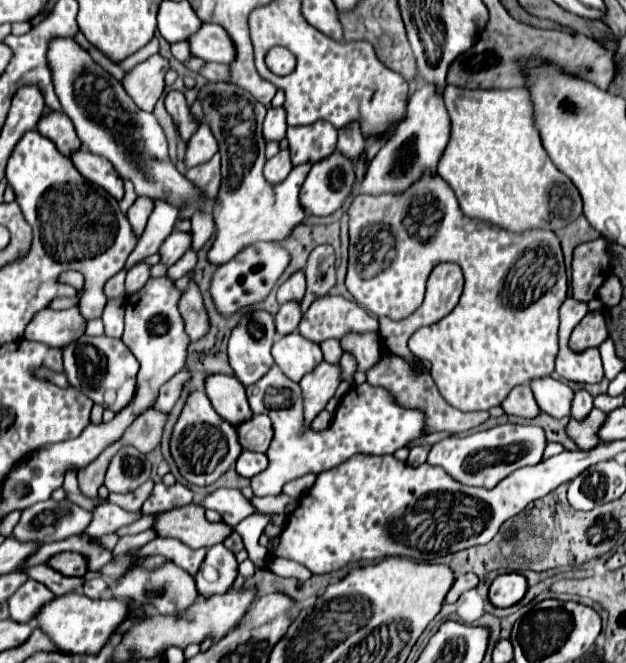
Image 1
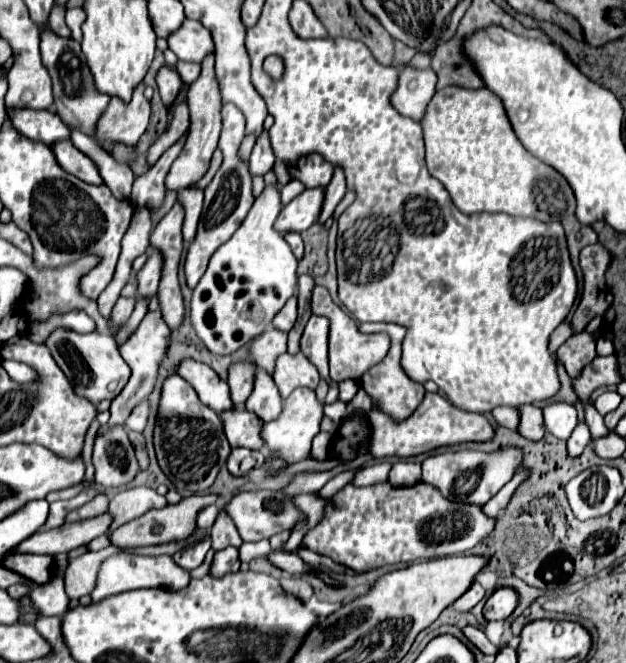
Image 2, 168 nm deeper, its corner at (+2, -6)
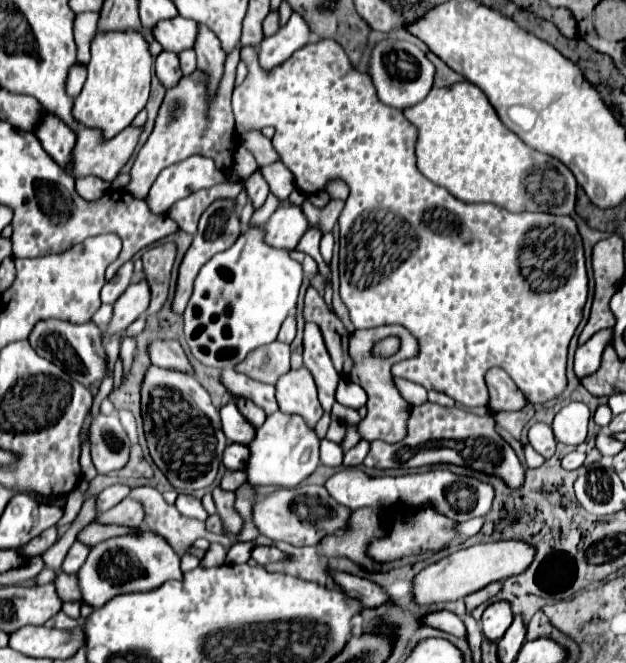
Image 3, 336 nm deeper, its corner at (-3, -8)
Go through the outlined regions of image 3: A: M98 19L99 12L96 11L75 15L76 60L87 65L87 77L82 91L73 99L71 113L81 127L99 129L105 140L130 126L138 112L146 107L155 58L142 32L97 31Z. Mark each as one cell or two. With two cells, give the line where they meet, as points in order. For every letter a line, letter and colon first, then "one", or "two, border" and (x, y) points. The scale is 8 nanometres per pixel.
A: two, border (96, 30), (90, 42), (90, 56), (87, 64)

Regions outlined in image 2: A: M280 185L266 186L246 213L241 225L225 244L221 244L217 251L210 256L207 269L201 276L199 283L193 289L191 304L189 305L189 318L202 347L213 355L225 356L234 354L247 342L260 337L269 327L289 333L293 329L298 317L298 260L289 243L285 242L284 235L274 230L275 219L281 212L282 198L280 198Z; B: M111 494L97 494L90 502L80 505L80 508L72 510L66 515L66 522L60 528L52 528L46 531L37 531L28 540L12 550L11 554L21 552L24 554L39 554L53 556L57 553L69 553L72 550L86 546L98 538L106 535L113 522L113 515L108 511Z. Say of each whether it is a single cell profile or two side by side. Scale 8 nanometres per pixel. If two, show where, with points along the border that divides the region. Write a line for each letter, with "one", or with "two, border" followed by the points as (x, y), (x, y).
A: two, border (295, 296), (293, 295), (274, 315), (271, 322), (272, 326)
B: two, border (107, 511), (84, 519), (66, 521)

